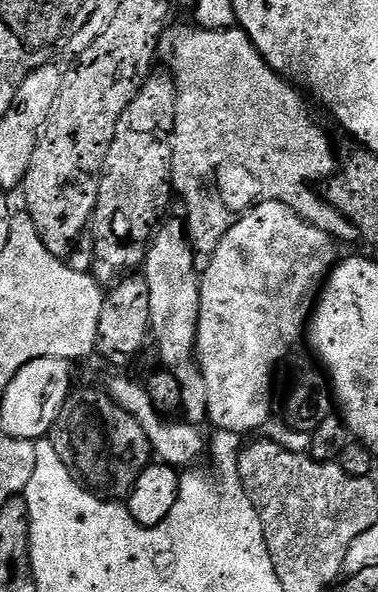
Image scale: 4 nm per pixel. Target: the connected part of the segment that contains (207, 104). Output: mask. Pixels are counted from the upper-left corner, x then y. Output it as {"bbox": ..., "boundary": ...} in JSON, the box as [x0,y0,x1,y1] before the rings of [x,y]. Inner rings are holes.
{"bbox":[161,25,359,260],"boundary":[[[194,25],[164,29],[161,39],[162,53],[171,57],[170,73],[175,79],[178,95],[175,108],[175,133],[171,136],[171,185],[174,193],[183,198],[188,212],[185,229],[188,242],[196,257],[206,260],[217,250],[229,224],[216,224],[211,213],[204,208],[203,180],[199,175],[215,170],[222,202],[233,214],[241,214],[256,205],[260,198],[283,202],[309,224],[321,228],[330,238],[340,243],[356,241],[359,233],[355,225],[333,204],[321,196],[311,185],[330,179],[337,161],[331,155],[331,138],[311,119],[311,110],[304,95],[286,78],[280,78],[243,30],[201,30]]]}

